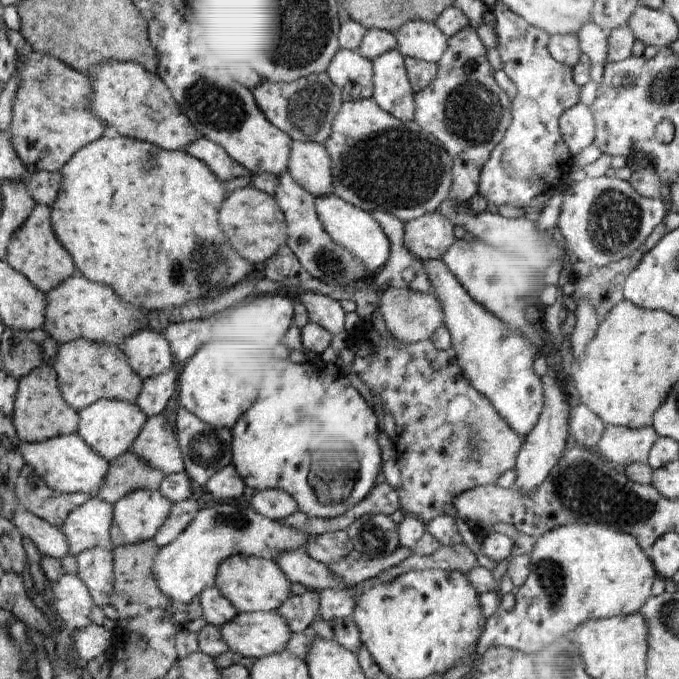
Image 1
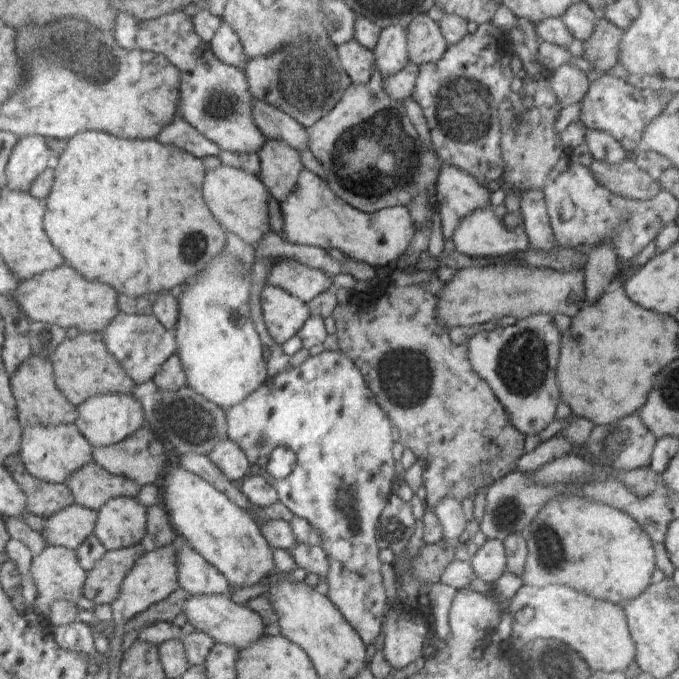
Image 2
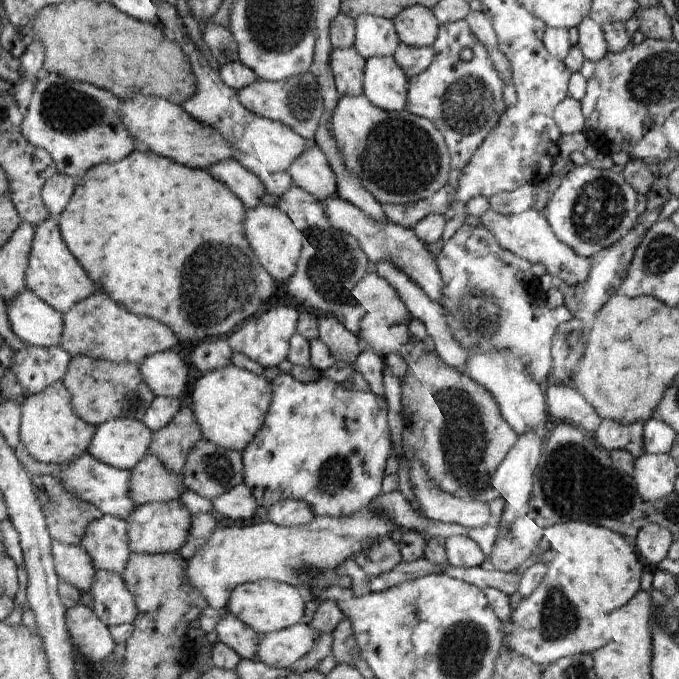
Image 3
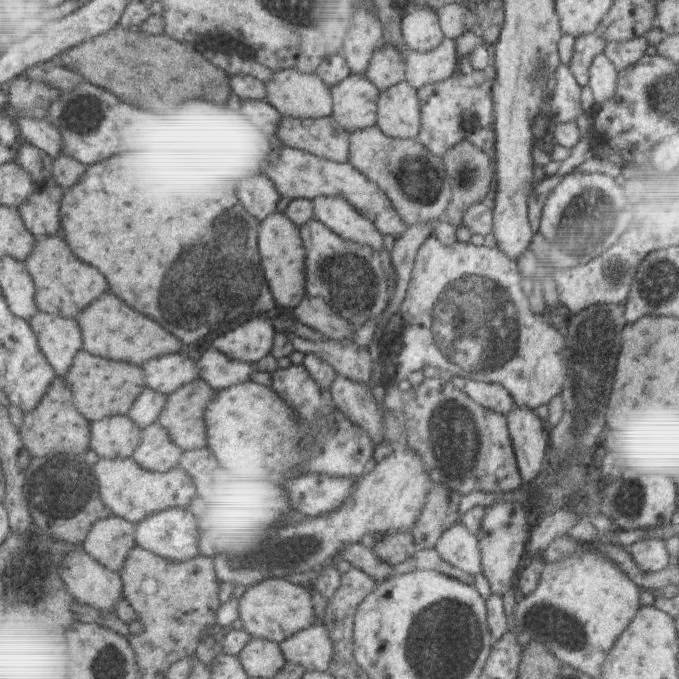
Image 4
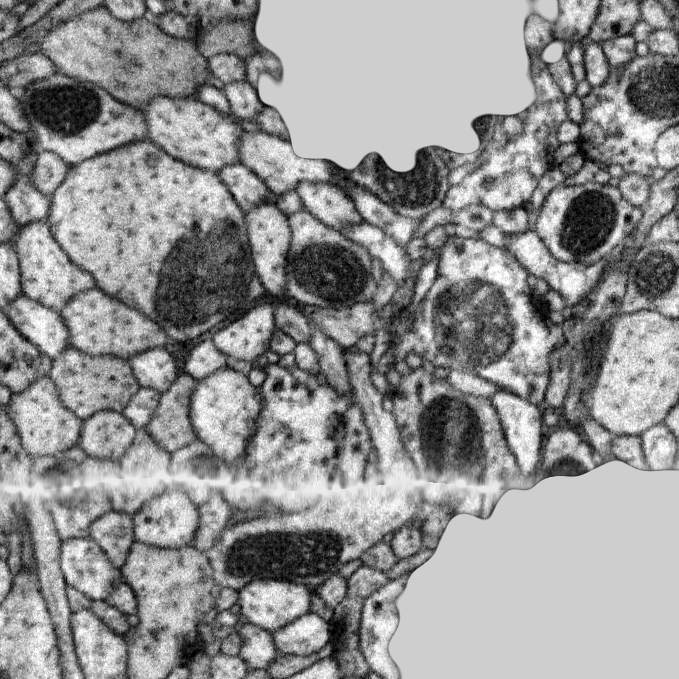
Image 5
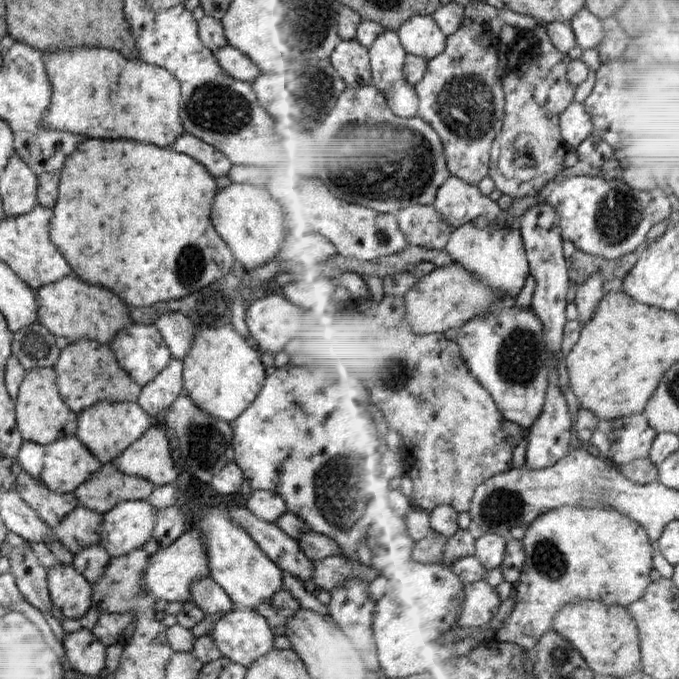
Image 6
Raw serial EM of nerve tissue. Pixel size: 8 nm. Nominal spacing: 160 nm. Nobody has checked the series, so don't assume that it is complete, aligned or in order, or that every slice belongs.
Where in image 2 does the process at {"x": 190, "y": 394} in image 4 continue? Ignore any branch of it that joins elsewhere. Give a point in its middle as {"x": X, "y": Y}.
{"x": 129, "y": 459}

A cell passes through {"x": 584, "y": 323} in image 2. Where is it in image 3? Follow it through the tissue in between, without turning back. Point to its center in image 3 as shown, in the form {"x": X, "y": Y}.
{"x": 637, "y": 346}

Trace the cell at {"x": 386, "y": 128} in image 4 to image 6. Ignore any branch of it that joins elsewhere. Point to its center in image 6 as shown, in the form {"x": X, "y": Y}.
{"x": 388, "y": 59}

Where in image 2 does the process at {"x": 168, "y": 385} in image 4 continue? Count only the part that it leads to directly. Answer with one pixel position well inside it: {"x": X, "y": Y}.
{"x": 144, "y": 345}

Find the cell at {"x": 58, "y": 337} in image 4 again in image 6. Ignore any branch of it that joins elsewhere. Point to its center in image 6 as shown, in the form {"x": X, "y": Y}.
{"x": 19, "y": 302}

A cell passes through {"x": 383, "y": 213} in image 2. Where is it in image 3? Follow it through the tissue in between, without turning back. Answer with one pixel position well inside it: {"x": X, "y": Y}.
{"x": 384, "y": 241}

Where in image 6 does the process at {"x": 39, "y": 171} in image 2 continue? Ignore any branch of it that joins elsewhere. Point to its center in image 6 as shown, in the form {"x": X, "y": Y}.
{"x": 20, "y": 184}

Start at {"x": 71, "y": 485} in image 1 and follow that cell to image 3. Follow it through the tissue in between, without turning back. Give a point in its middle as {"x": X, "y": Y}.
{"x": 110, "y": 489}

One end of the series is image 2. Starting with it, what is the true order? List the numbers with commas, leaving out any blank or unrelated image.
2, 6, 1, 3, 5, 4

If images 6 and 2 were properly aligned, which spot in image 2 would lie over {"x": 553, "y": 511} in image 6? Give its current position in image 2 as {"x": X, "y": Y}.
{"x": 554, "y": 516}

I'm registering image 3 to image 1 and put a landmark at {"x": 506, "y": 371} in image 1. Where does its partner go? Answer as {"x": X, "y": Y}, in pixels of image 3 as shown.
{"x": 498, "y": 360}

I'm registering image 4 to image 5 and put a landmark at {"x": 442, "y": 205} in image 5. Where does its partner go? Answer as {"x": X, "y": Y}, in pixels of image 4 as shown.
{"x": 449, "y": 205}

